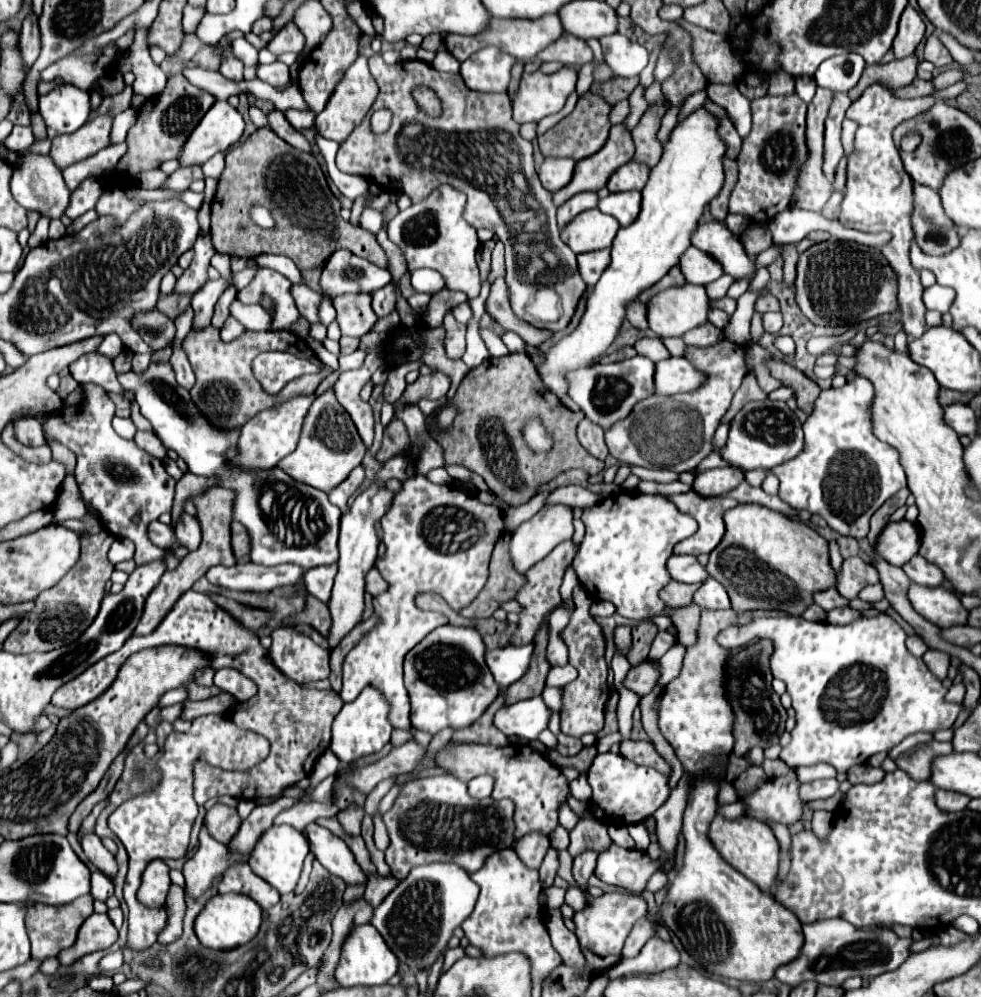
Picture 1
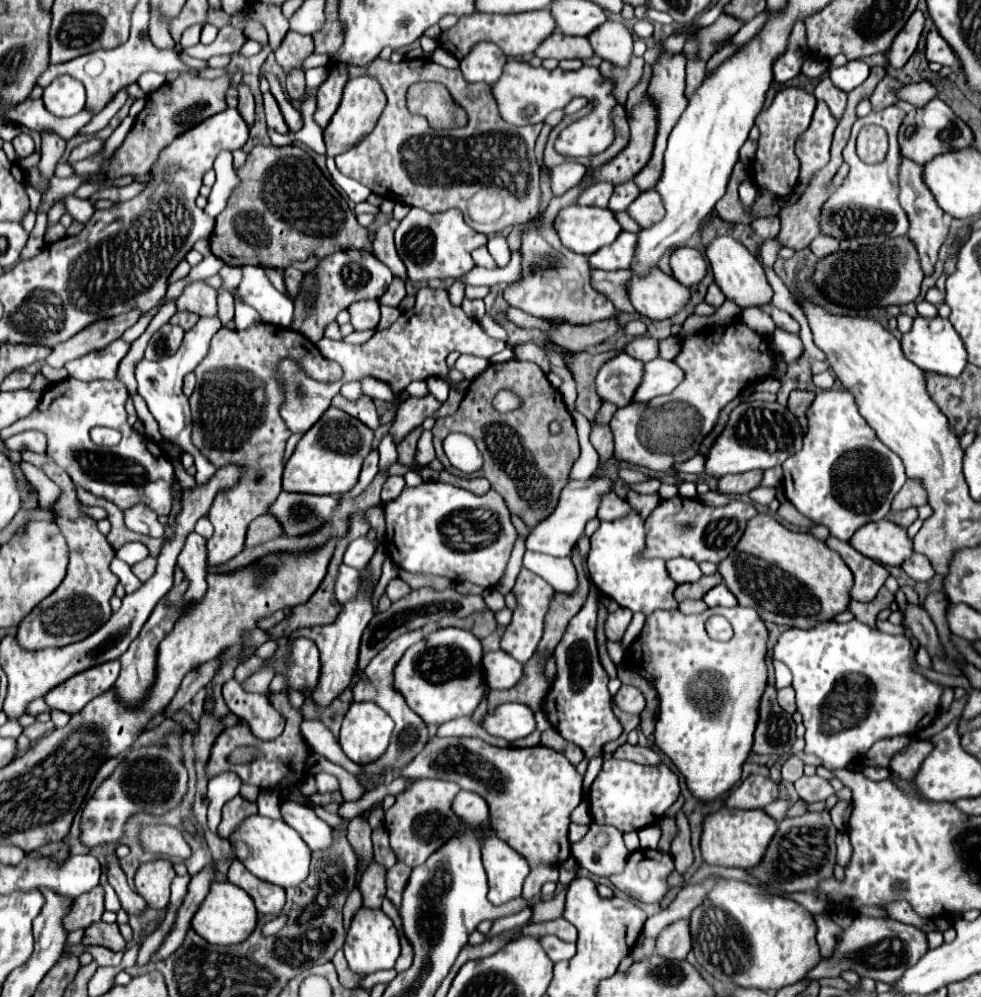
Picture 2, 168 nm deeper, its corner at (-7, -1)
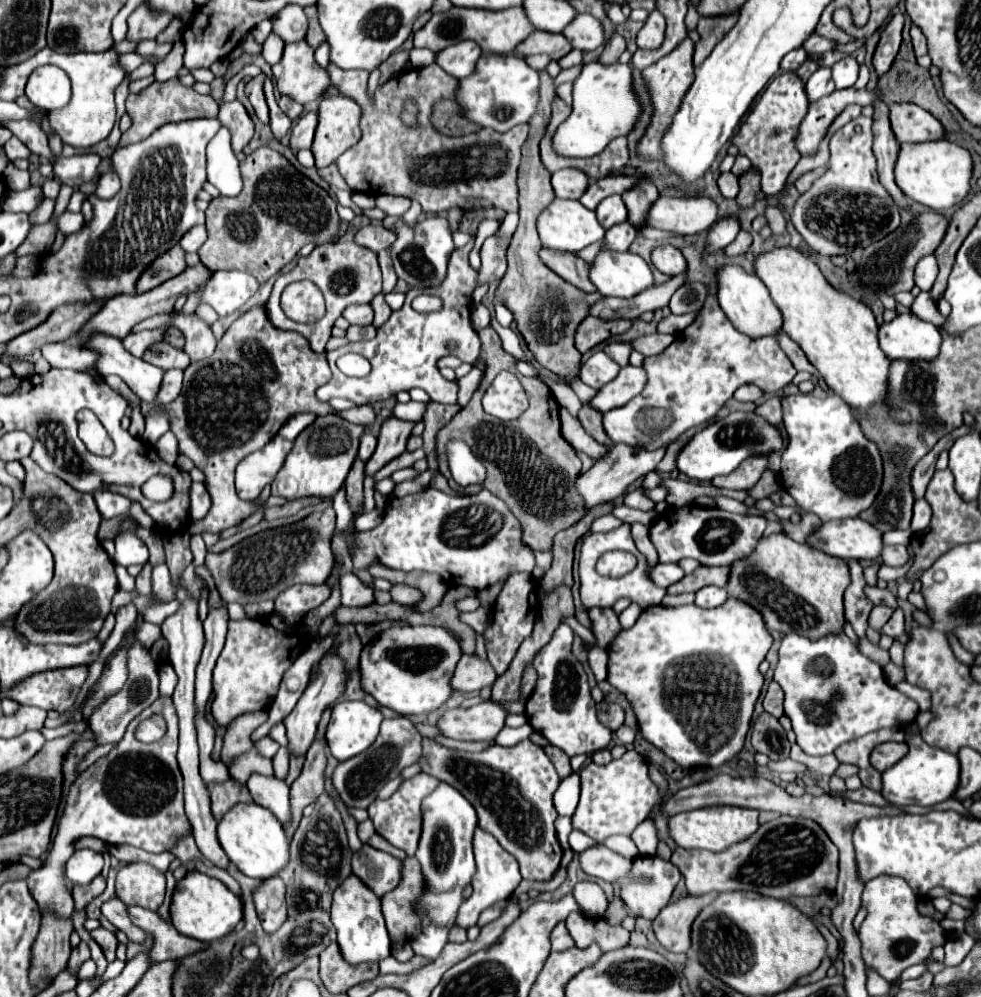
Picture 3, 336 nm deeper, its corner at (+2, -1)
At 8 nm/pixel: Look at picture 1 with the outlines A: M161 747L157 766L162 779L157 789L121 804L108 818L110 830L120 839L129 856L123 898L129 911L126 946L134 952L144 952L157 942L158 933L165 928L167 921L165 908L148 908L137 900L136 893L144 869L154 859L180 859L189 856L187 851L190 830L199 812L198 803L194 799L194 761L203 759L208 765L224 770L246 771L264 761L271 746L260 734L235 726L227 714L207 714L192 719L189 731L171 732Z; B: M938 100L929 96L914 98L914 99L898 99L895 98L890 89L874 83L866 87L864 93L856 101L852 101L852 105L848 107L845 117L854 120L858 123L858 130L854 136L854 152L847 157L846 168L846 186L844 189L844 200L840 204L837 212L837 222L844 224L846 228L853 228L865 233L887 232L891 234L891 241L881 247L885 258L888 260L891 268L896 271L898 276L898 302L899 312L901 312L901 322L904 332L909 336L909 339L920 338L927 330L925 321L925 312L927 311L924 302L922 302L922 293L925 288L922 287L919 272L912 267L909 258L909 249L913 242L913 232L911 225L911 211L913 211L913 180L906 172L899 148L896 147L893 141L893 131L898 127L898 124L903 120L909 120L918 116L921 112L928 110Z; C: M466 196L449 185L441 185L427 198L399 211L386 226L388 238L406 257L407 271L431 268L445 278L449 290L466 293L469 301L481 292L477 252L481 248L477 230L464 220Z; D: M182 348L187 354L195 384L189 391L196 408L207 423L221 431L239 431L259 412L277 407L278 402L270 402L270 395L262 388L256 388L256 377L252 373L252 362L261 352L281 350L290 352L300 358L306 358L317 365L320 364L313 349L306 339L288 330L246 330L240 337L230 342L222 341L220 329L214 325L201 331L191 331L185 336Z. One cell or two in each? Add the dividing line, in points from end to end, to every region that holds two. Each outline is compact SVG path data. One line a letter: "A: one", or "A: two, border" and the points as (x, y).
A: one
B: one
C: one
D: one

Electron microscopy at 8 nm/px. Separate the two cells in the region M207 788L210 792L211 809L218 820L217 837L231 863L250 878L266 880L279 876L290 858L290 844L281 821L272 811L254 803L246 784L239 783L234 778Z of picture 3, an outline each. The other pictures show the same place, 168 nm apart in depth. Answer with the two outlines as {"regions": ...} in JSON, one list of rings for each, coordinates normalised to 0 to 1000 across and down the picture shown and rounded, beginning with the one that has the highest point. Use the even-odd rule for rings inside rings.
{"regions":[[[[239,780],[231,781],[231,784],[219,785],[211,790],[214,794],[215,811],[221,822],[242,806],[258,805],[251,786],[244,785]]],[[[259,804],[235,809],[221,824],[221,840],[235,866],[255,881],[271,883],[284,879],[294,867],[296,847],[288,826],[277,813]]]]}

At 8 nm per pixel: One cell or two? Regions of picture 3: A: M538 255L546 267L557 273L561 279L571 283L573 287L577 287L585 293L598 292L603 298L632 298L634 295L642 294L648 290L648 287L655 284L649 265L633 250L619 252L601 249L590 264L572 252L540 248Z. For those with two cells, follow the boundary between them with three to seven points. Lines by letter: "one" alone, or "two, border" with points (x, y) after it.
A: two, border (589, 264), (587, 275), (596, 291)

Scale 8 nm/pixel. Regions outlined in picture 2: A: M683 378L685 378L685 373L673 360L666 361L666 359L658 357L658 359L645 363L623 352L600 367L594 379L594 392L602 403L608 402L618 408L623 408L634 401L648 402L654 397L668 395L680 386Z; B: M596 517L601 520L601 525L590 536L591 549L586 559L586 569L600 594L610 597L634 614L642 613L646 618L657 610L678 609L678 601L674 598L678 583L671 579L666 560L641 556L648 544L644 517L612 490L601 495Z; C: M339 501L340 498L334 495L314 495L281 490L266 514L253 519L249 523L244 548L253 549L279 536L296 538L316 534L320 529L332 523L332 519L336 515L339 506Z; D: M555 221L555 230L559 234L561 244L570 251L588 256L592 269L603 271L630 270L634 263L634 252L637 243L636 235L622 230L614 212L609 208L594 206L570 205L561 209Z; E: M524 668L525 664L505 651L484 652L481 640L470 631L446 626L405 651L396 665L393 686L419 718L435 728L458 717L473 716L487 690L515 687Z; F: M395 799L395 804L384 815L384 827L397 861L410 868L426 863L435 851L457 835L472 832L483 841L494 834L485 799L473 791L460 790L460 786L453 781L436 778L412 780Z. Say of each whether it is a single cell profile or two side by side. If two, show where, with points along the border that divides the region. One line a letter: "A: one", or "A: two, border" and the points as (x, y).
A: two, border (645, 363), (643, 377), (633, 395), (634, 400)
B: two, border (629, 507), (622, 516), (611, 520), (601, 520)
C: two, border (266, 514), (277, 521), (282, 535)
D: two, border (622, 230), (610, 243), (601, 246), (587, 255)
E: two, border (484, 652), (481, 666), (487, 689)
F: two, border (459, 789), (452, 801), (452, 810), (462, 820), (474, 827), (486, 822), (488, 823)

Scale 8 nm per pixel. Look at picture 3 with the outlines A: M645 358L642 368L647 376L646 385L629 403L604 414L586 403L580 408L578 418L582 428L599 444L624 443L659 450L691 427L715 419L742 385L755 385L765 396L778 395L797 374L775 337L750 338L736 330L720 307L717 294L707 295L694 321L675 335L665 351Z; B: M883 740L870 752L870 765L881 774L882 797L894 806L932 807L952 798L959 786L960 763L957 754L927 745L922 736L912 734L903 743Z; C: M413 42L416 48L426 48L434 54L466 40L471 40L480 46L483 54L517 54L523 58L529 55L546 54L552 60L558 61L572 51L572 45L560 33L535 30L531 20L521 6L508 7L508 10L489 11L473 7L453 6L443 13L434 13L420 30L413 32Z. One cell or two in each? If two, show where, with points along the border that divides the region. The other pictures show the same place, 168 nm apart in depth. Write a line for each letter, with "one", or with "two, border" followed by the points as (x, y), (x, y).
A: two, border (603, 414), (603, 430), (613, 443)
B: two, border (905, 741), (908, 747), (907, 752), (881, 774)
C: two, border (535, 30), (515, 48), (514, 52)

